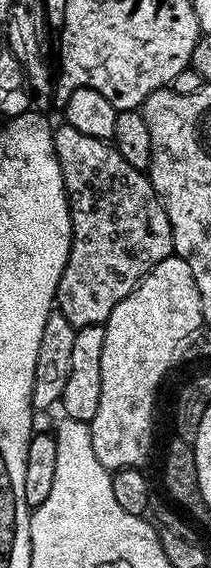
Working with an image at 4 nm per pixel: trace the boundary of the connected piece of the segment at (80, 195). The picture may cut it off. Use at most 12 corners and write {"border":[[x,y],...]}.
{"border":[[54,131],[70,202],[56,309],[105,326],[174,253],[143,170]]}

